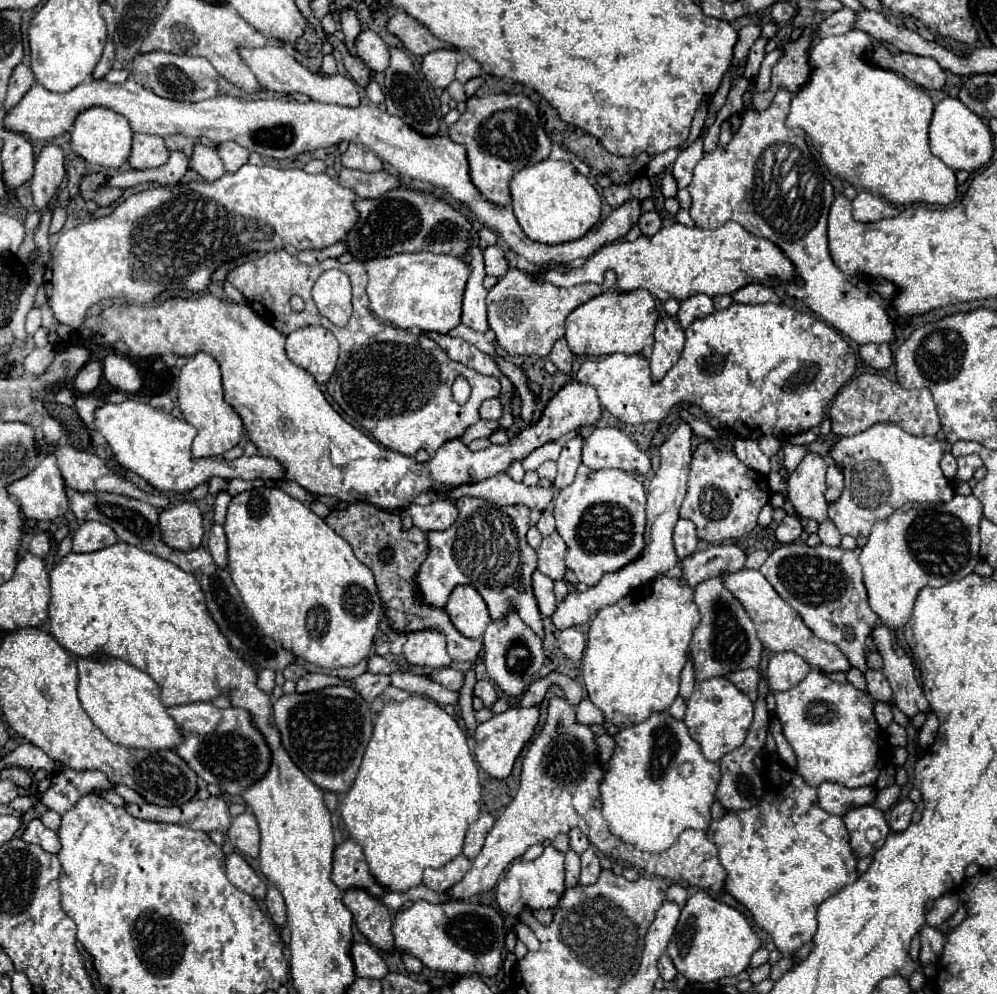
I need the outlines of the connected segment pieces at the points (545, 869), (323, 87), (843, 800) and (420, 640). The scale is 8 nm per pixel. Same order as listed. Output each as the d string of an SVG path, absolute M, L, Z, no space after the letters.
M547 846L545 852L537 860L513 862L503 872L503 876L499 878L499 884L497 884L499 908L511 916L517 916L523 908L529 908L529 910L551 910L551 908L555 908L557 902L561 900L563 892L565 892L565 874L563 874L565 866L563 866L563 862L565 862L565 854L557 852L553 846Z
M263 46L263 48L237 48L241 60L251 68L251 72L255 74L255 78L259 80L261 86L273 90L273 92L281 92L281 94L289 94L289 92L301 92L305 96L309 96L311 100L317 102L329 102L329 104L339 104L339 106L359 106L361 104L361 96L359 96L359 86L349 78L349 76L319 76L309 72L307 68L303 68L301 64L297 64L297 60L293 58L293 54L289 52L287 46Z
M823 782L817 788L817 794L819 794L817 804L829 814L839 814L839 816L845 816L855 806L873 804L877 798L875 786L863 786L863 788L853 790L841 784L833 784L833 782Z
M437 630L409 634L403 646L403 656L409 666L421 668L447 668L453 662L445 650L445 638Z

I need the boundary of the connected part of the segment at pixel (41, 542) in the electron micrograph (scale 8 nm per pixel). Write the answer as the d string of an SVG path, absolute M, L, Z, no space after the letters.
M35 534L33 542L31 542L29 552L31 552L31 554L35 554L35 556L39 556L39 558L45 558L45 556L47 556L47 552L49 552L49 548L51 548L49 538L47 538L45 534Z

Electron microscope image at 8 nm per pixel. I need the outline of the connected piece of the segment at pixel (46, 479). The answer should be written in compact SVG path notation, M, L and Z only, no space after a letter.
M45 456L29 476L13 482L9 492L17 496L25 516L33 520L55 520L69 510L65 482L53 456Z

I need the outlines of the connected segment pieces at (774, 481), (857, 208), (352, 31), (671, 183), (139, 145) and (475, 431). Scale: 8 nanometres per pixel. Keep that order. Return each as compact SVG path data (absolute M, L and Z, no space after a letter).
M769 472L769 486L771 486L771 492L779 492L779 494L787 494L787 480L779 474L779 472Z
M865 190L857 192L857 196L851 204L853 204L853 220L857 220L861 224L877 222L877 220L891 218L891 216L899 214L897 208L893 204L889 204L885 198L865 192Z
M347 6L347 8L341 8L339 18L341 18L343 34L345 34L345 44L347 44L349 52L353 52L355 36L361 32L361 22L359 22L359 18L357 18L357 12L355 12L355 10L351 10L351 8Z
M665 172L663 176L663 182L661 182L661 192L665 198L671 198L671 196L677 196L677 182L673 178L673 172Z
M133 134L133 148L127 162L135 170L147 170L147 168L163 166L169 154L171 152L165 148L165 142L161 136Z
M479 420L477 424L469 426L469 428L463 432L463 436L461 436L459 440L461 440L461 442L465 442L465 444L469 444L469 442L473 442L475 438L489 438L489 434L491 434L495 428L499 428L499 424L497 424L497 422Z

